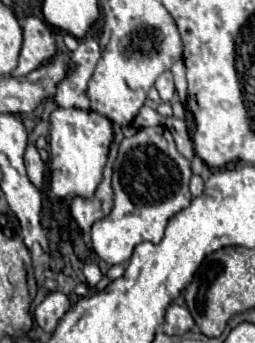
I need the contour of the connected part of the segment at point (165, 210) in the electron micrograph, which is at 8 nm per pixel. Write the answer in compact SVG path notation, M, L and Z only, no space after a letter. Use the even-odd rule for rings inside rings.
M166 126L140 128L134 136L124 138L120 142L120 150L114 162L114 172L112 172L112 190L114 190L112 212L106 218L96 220L90 230L94 252L108 264L122 264L132 256L132 250L136 244L146 242L146 240L160 242L168 220L192 202L192 196L188 190L190 176L192 176L190 162L176 150L174 138Z

